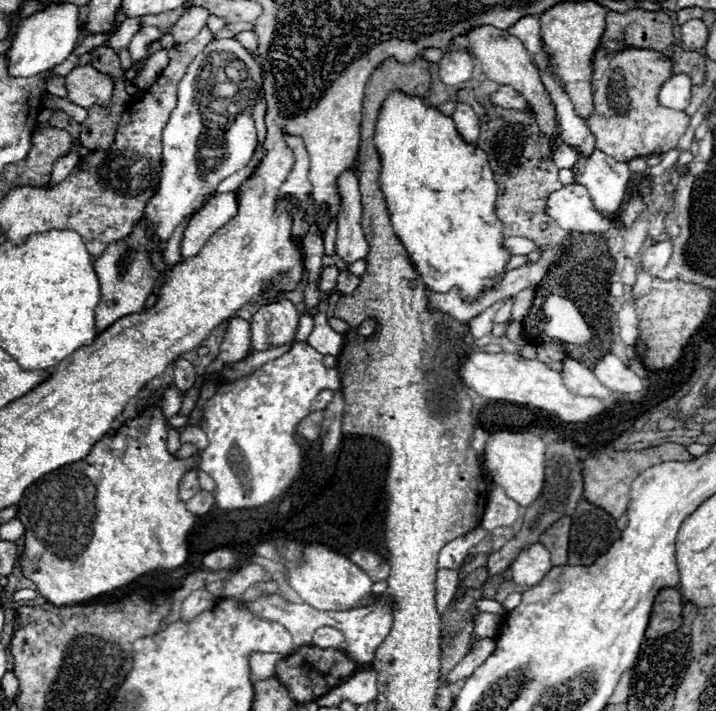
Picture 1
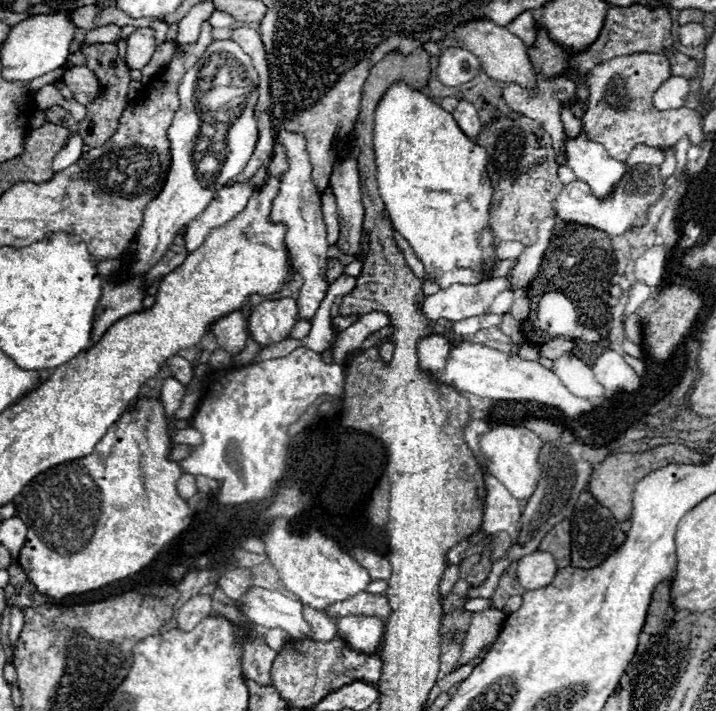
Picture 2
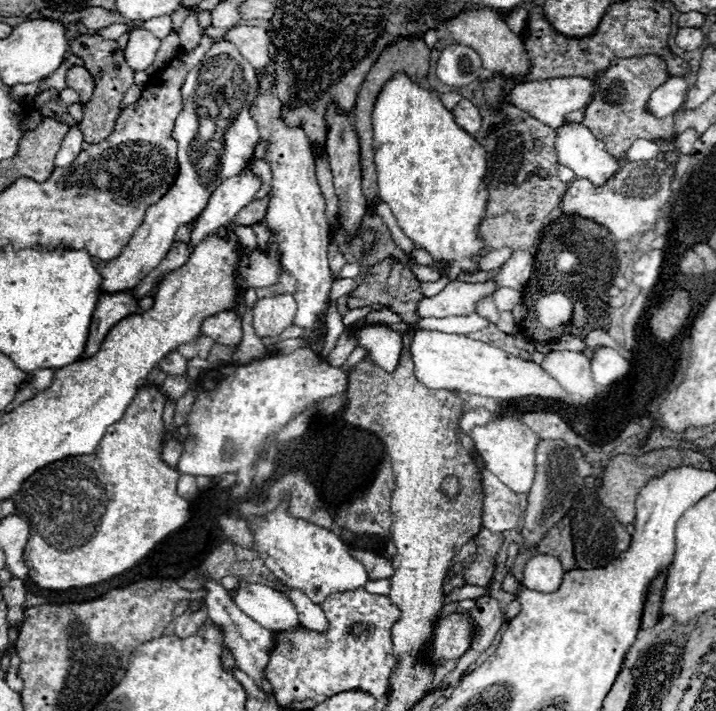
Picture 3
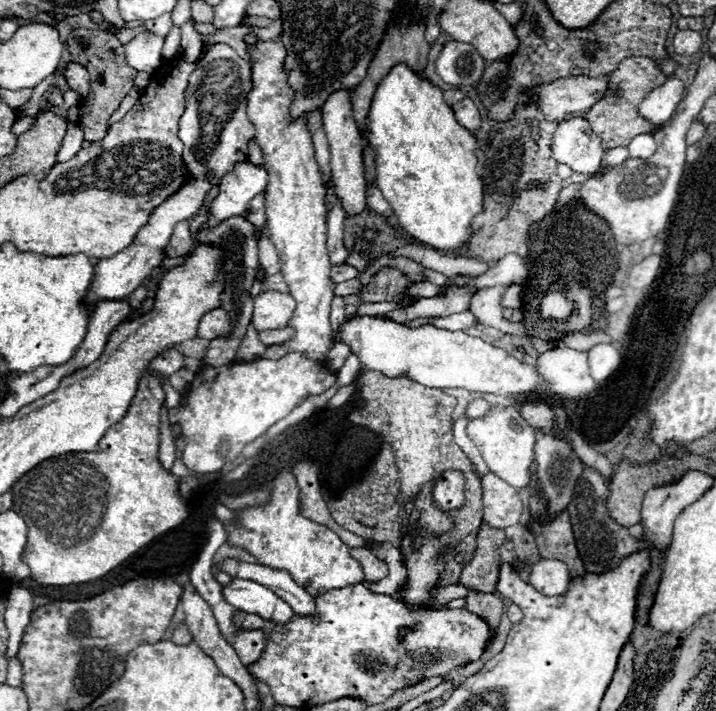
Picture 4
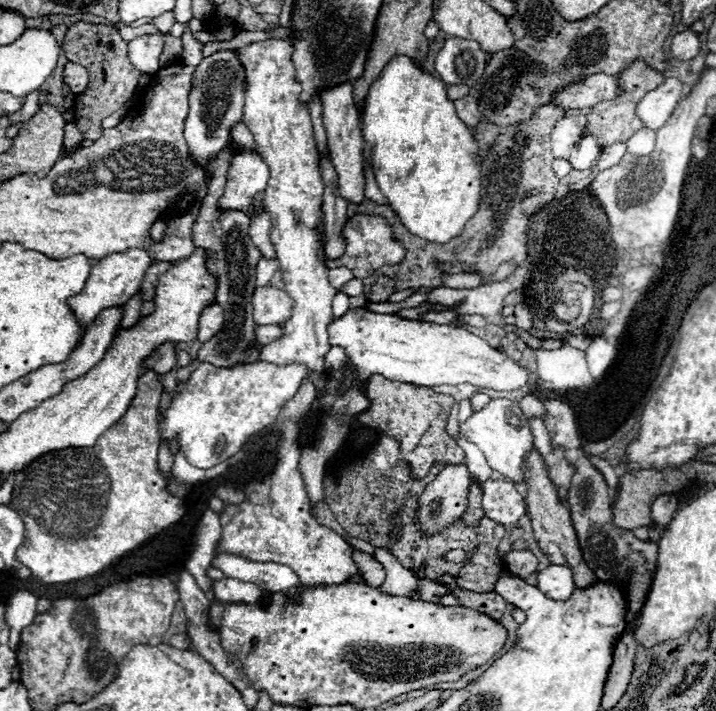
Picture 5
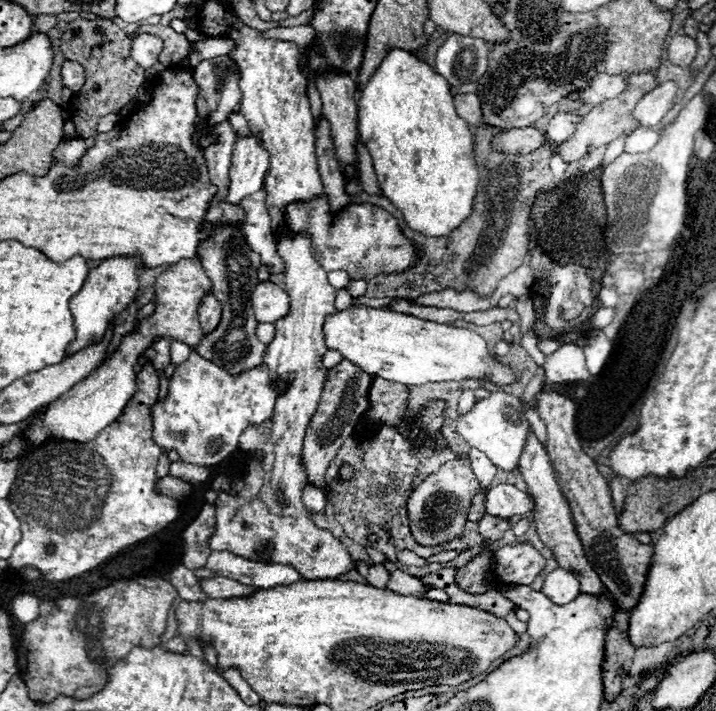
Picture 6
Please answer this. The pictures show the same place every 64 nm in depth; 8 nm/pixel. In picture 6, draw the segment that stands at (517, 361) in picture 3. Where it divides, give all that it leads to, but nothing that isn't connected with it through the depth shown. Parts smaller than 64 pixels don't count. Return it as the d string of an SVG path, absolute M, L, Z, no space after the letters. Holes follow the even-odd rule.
M350 306L346 310L340 310L324 320L324 344L328 350L338 350L342 358L354 362L360 366L366 374L380 376L390 382L400 382L406 386L418 386L426 382L446 382L446 380L462 380L462 378L486 378L492 380L498 386L510 384L514 380L514 374L508 366L498 364L498 360L486 350L486 342L472 330L456 328L448 324L438 324L430 320L420 320L410 314L400 314L392 310L382 308L370 308L370 306Z

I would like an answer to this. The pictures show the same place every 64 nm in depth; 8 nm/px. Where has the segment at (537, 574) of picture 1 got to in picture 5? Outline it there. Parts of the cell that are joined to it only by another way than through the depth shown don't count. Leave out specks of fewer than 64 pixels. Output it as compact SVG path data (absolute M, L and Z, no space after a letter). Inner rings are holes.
M548 566L544 570L538 572L538 590L542 590L546 596L550 596L552 600L568 600L574 592L574 578L570 568L566 566Z

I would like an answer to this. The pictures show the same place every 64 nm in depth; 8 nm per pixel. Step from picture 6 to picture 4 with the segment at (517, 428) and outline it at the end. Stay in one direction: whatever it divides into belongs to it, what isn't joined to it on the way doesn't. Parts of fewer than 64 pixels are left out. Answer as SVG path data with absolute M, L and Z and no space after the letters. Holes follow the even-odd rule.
M494 406L486 416L470 420L466 426L470 440L478 446L482 458L486 460L490 472L494 472L504 482L510 482L514 488L526 488L530 482L528 468L534 460L534 428L520 416L514 406Z

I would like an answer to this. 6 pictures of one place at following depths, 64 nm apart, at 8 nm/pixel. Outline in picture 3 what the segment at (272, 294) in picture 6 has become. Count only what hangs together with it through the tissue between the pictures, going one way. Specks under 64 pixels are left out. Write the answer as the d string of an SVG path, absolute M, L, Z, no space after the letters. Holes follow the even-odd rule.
M278 294L256 300L252 326L260 338L278 336L282 330L292 326L296 314L296 300L292 294Z

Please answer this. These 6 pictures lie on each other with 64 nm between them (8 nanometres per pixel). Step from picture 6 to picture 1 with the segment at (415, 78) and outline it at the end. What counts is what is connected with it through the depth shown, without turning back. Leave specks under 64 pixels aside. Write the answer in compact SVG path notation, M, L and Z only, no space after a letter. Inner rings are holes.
M392 90L382 102L374 146L382 162L380 190L390 212L392 228L410 254L426 288L432 292L460 288L464 298L476 298L484 288L498 284L504 276L504 264L510 254L502 248L502 224L494 214L498 186L488 166L486 152L464 142L450 116L428 106L424 98L412 98L400 90Z

